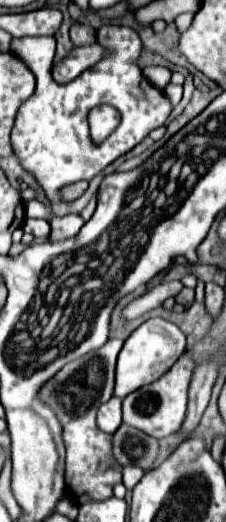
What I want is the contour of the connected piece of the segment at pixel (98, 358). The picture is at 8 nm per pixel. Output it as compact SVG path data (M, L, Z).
M109 339L101 349L95 349L93 353L87 353L85 357L65 365L39 389L39 399L45 401L45 405L49 405L61 421L63 443L67 449L65 481L79 501L103 501L105 497L111 497L113 487L121 483L123 467L113 457L113 437L103 433L95 423L99 405L109 401L113 395L115 361L121 347L121 339Z

